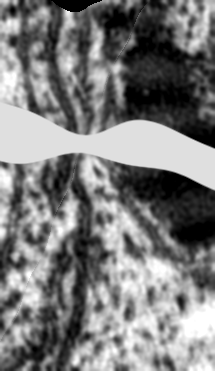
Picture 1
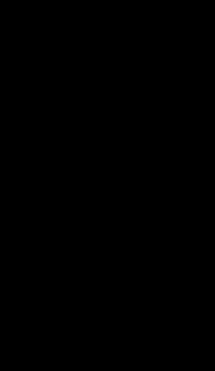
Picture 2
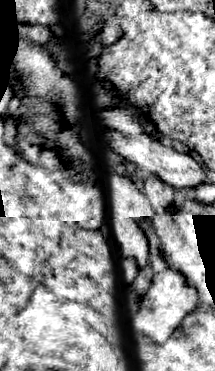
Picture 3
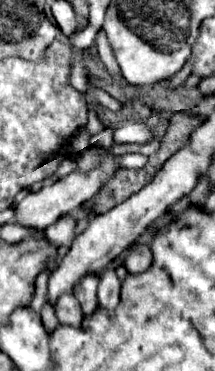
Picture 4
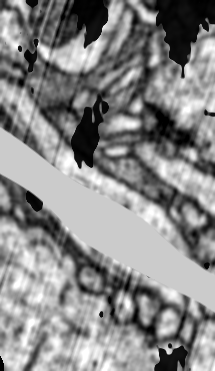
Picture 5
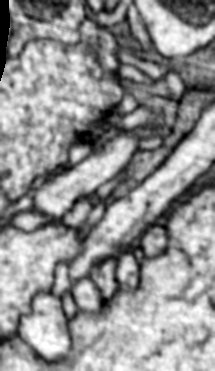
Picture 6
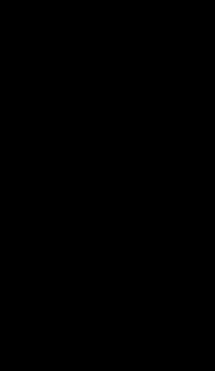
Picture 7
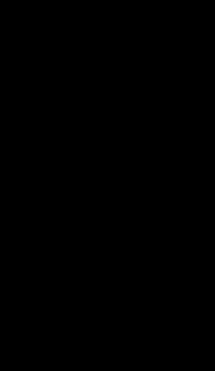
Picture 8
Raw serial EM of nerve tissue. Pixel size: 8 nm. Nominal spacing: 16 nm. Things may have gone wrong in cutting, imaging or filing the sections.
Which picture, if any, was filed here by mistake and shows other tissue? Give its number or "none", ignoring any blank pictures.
1

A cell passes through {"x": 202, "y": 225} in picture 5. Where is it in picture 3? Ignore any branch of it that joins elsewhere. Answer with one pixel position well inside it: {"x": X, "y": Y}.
{"x": 159, "y": 195}

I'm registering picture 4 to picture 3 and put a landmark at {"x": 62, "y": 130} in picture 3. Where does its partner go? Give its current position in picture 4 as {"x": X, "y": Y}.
{"x": 207, "y": 174}

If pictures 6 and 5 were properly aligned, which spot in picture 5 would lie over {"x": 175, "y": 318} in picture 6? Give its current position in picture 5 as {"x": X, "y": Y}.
{"x": 81, "y": 351}

